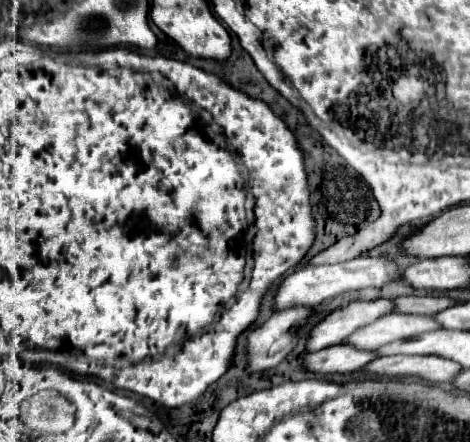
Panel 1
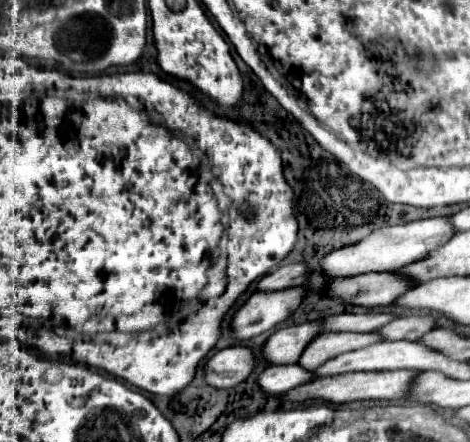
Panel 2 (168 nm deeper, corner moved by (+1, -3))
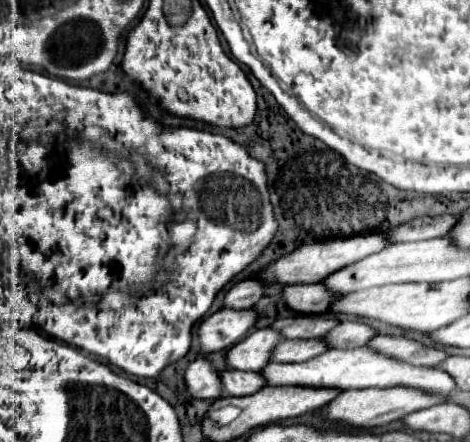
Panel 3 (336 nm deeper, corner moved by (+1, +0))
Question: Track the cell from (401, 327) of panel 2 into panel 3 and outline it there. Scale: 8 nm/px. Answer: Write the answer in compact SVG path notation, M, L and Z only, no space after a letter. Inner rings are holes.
M339 322L321 340L329 348L361 348L375 336L375 330L361 322Z

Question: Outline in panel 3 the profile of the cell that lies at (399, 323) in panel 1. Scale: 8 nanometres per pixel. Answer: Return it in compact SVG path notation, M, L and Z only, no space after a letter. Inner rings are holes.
M311 338L311 340L281 340L273 348L269 362L305 362L309 358L315 358L317 354L323 354L327 348L325 342Z

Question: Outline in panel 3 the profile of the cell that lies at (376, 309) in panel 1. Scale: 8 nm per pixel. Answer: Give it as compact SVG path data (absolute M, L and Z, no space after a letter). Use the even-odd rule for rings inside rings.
M263 328L241 342L237 342L233 348L227 352L227 364L233 370L249 370L249 372L261 372L271 356L271 350L275 344L281 340L279 332L273 328Z

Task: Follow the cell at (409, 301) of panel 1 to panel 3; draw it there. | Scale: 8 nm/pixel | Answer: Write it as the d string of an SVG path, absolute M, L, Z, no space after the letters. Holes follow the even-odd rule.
M291 316L285 320L275 320L271 324L273 330L277 330L283 338L321 338L327 334L335 324L339 324L333 318L327 316Z

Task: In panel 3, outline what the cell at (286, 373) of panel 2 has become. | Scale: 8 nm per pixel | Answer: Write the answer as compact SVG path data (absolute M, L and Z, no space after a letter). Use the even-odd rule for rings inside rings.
M225 370L221 372L223 396L249 396L265 386L265 380L259 372L239 372Z

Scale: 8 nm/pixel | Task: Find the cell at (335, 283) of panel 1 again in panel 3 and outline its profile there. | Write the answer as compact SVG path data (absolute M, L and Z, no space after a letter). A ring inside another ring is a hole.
M219 310L207 316L199 326L199 356L205 358L211 352L225 350L237 344L255 324L257 314L253 310Z

